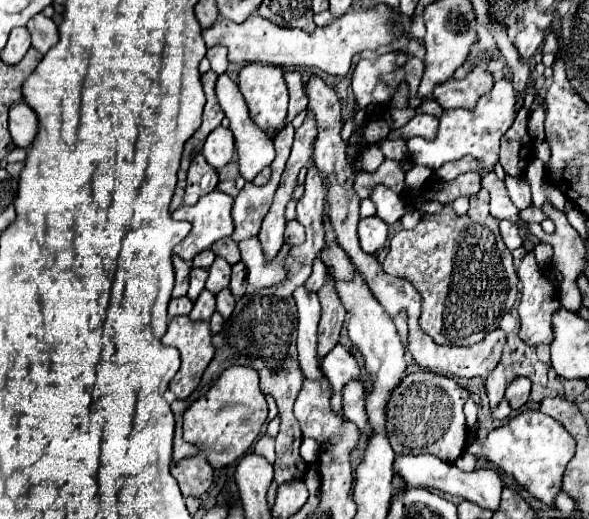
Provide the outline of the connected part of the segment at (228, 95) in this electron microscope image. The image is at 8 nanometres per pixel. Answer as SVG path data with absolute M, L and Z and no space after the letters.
M220 75L218 83L216 83L216 95L220 99L220 107L224 111L224 115L230 119L230 131L234 133L234 141L236 141L236 153L238 153L238 171L246 181L252 181L254 175L258 175L264 167L268 167L274 159L274 145L272 139L268 139L264 135L264 131L260 131L254 121L250 119L246 101L242 99L242 93L238 89L238 85L228 77L228 75Z

